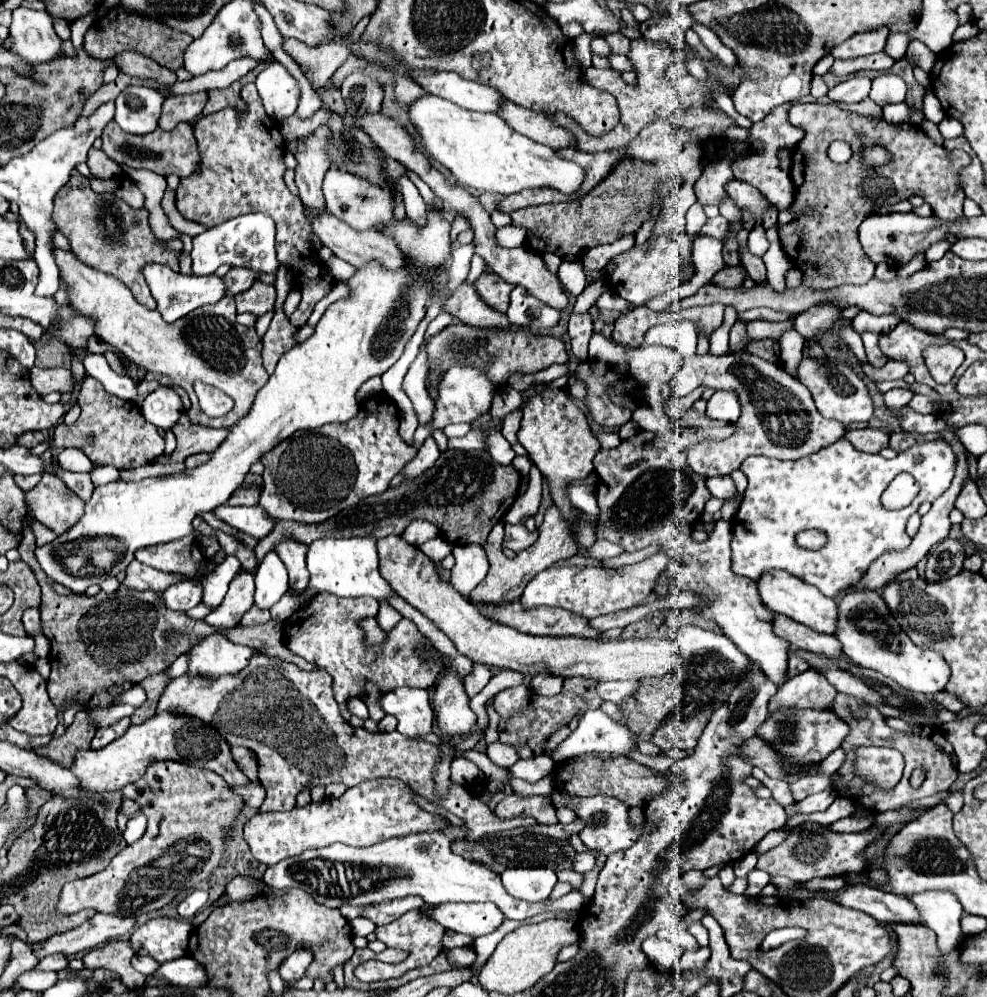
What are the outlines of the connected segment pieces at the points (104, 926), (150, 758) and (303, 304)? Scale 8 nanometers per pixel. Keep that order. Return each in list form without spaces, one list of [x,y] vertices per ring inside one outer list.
[[[96,914],[94,918],[90,918],[82,926],[36,944],[34,950],[38,954],[42,954],[42,958],[48,954],[56,954],[56,952],[64,952],[66,956],[74,956],[84,950],[88,952],[92,948],[98,948],[110,940],[126,938],[134,930],[134,926],[136,926],[136,918],[132,918],[132,916],[122,918],[116,914]]]
[[[158,712],[144,724],[130,726],[124,736],[116,738],[102,750],[78,752],[72,770],[74,774],[78,774],[78,778],[82,778],[82,786],[86,786],[86,790],[108,792],[108,790],[122,790],[126,784],[136,782],[138,778],[144,776],[148,764],[160,760],[174,760],[174,762],[184,762],[188,766],[212,770],[218,776],[222,776],[230,786],[250,782],[236,766],[230,754],[230,744],[210,724],[174,712]]]
[[[246,84],[240,92],[248,104],[248,112],[240,116],[234,108],[224,108],[210,116],[204,116],[194,130],[200,150],[200,170],[180,180],[176,190],[176,208],[186,220],[194,220],[204,226],[222,224],[238,214],[264,212],[276,222],[276,252],[278,260],[290,264],[294,280],[302,292],[302,300],[292,314],[292,324],[302,328],[316,302],[322,300],[334,286],[334,278],[328,268],[322,266],[318,254],[310,248],[308,236],[312,226],[304,214],[302,202],[284,184],[284,138],[280,124],[270,118],[262,106],[254,84]]]

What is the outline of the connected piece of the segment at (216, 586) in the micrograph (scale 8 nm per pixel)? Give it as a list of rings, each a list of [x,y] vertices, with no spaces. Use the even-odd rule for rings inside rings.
[[[226,554],[224,562],[218,564],[218,568],[202,580],[202,586],[204,586],[204,600],[202,602],[208,608],[216,608],[222,604],[228,584],[236,576],[238,570],[242,570],[240,560],[234,554]]]

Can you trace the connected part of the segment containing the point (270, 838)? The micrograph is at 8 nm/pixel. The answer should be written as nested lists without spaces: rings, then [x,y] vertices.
[[[386,778],[386,780],[374,780],[374,782],[362,782],[354,788],[348,788],[340,798],[324,798],[320,804],[306,804],[302,808],[294,808],[290,812],[260,812],[254,818],[250,818],[244,824],[244,840],[248,842],[252,856],[266,864],[266,866],[274,866],[280,860],[292,858],[302,854],[304,850],[316,850],[316,848],[324,848],[330,846],[334,842],[342,842],[348,846],[370,846],[370,844],[378,844],[382,840],[388,838],[398,838],[402,834],[410,834],[414,830],[436,830],[436,826],[444,826],[446,828],[446,818],[438,816],[438,814],[430,814],[426,810],[422,810],[416,802],[414,802],[414,790],[410,790],[404,782],[398,782],[394,778]]]

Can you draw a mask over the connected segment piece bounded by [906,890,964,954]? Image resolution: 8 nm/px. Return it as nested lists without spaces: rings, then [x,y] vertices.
[[[926,890],[918,894],[906,894],[906,898],[916,906],[922,922],[938,934],[938,946],[942,954],[964,940],[964,934],[960,930],[960,918],[964,910],[952,892]]]

